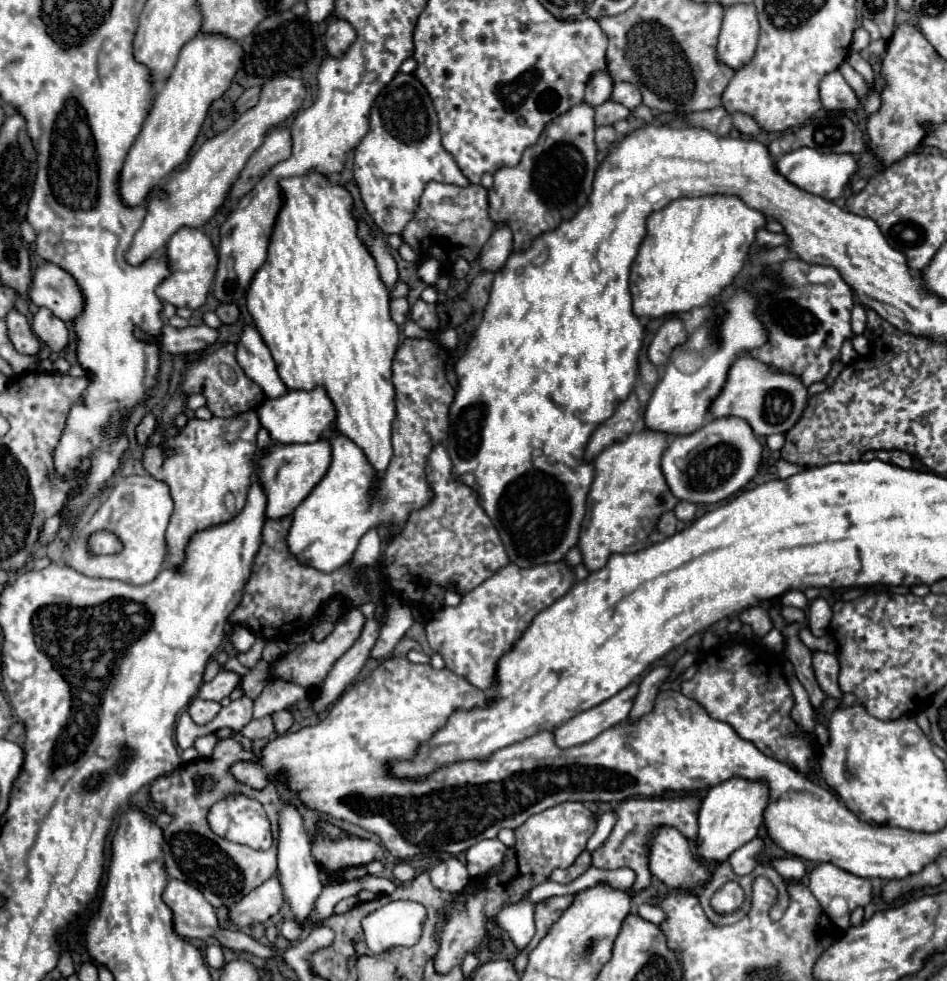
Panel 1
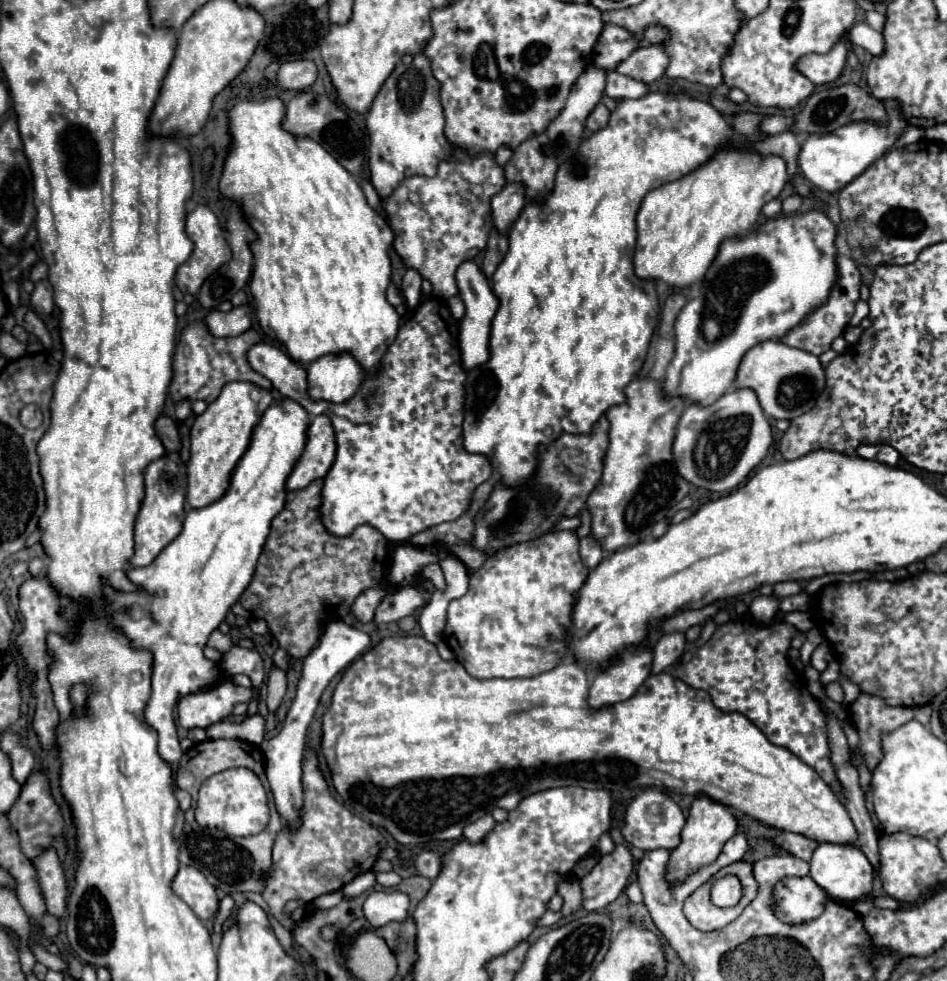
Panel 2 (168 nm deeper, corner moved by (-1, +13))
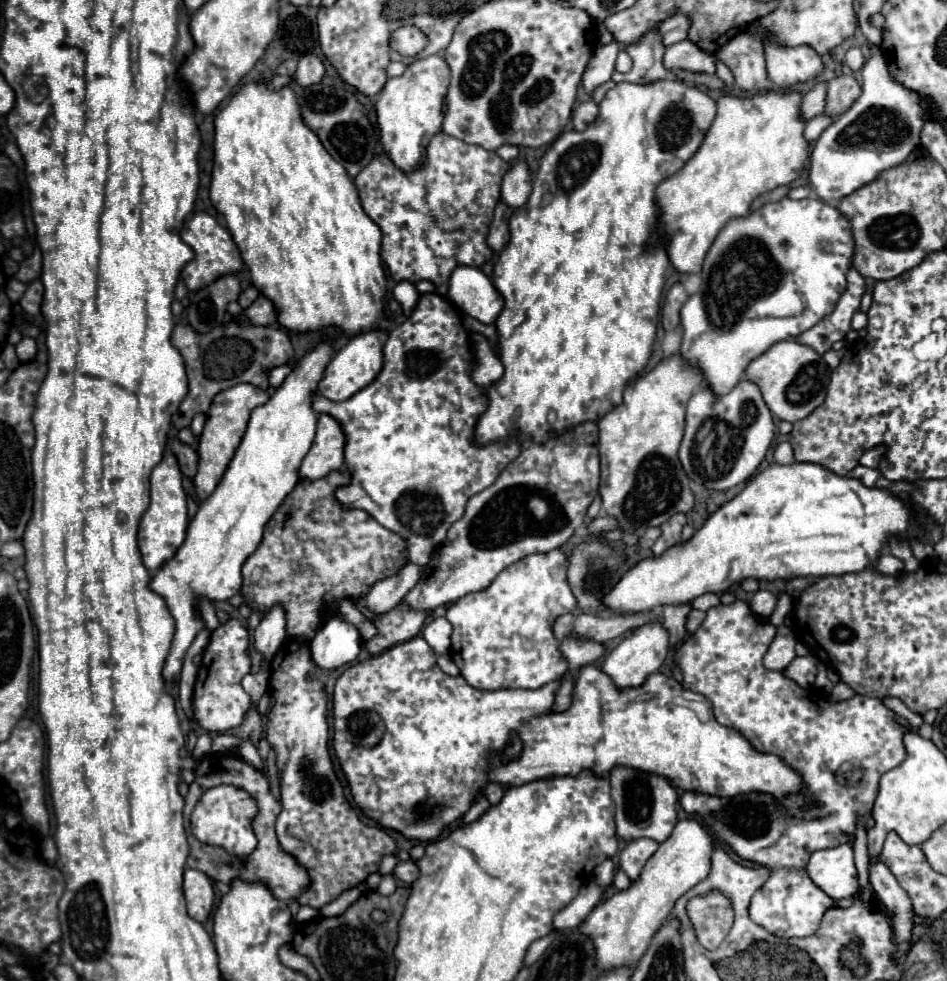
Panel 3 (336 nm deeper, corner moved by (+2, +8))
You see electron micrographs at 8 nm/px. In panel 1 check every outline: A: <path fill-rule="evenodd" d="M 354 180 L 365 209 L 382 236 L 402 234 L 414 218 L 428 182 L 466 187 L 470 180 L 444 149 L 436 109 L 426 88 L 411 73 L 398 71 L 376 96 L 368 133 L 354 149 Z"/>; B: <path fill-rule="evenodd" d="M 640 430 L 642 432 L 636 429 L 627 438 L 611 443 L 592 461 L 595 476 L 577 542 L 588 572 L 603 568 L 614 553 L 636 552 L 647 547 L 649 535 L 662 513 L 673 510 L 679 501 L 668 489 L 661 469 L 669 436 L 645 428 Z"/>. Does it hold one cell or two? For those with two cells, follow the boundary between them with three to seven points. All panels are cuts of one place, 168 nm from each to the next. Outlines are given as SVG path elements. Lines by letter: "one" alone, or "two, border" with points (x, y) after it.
A: one
B: one

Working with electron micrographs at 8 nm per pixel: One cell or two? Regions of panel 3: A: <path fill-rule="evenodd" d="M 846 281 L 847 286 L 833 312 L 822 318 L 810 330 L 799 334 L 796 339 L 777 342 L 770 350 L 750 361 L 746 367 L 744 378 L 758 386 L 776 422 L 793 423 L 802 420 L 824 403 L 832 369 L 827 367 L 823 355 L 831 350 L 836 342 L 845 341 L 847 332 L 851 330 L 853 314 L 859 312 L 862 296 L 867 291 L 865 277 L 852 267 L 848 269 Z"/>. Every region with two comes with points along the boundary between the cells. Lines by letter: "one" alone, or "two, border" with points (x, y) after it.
A: two, border (794, 339), (804, 345), (808, 345), (822, 355)

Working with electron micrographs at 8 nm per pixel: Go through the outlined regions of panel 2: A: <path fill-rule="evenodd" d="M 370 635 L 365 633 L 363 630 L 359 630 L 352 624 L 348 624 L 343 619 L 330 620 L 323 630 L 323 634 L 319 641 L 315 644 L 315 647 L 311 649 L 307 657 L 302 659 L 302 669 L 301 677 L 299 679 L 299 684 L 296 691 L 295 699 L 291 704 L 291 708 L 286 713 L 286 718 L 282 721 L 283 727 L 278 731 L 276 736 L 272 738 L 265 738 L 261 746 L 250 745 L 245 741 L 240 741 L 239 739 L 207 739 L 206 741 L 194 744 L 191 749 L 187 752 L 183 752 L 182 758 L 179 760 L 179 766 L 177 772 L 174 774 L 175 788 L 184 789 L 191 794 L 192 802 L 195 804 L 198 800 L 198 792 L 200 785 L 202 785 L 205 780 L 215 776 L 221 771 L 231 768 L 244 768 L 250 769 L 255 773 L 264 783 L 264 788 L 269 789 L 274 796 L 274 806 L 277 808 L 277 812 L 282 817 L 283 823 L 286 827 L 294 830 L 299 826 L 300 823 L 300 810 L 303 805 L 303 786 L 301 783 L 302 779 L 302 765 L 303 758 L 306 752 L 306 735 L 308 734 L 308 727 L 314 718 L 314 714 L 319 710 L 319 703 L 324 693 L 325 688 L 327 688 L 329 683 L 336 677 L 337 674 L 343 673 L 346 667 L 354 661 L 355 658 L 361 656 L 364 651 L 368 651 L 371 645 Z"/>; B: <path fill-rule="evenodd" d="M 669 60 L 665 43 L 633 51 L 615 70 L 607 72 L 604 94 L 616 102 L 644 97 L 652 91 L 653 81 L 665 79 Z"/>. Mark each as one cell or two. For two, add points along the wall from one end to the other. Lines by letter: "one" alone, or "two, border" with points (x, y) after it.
A: two, border (260, 746), (266, 783), (269, 788)
B: two, border (613, 70), (643, 80), (651, 86)

